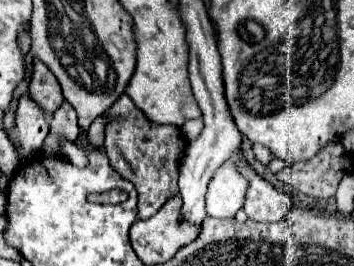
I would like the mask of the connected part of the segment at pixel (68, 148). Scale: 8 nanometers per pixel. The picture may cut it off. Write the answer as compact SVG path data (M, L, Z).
M61 138L61 140L59 140L59 144L61 144L65 158L67 157L67 159L69 159L71 163L80 168L83 168L87 165L87 156L85 155L83 150L76 145L75 142Z

